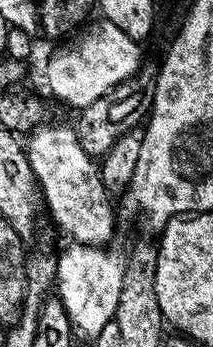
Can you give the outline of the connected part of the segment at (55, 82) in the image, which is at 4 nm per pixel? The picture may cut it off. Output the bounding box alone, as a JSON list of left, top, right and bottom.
[46,17,143,109]

